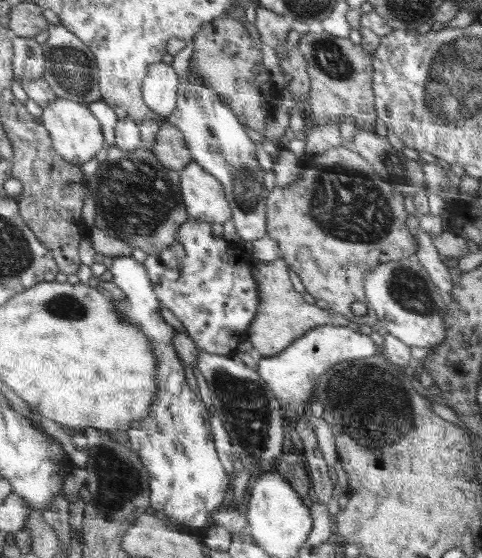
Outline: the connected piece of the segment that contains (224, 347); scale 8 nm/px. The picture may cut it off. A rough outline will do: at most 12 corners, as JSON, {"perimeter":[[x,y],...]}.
{"perimeter":[[190,218],[143,262],[206,353],[248,340],[252,252]]}

